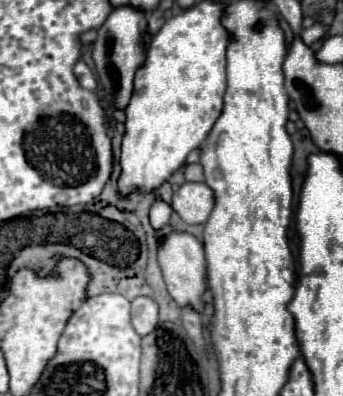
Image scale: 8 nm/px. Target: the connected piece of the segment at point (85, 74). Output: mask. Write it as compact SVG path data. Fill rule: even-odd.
M78 60L78 62L76 62L74 74L76 74L76 78L78 78L78 82L80 82L82 88L86 88L86 90L96 90L96 86L98 86L96 76L94 76L94 72L86 66L84 60Z

